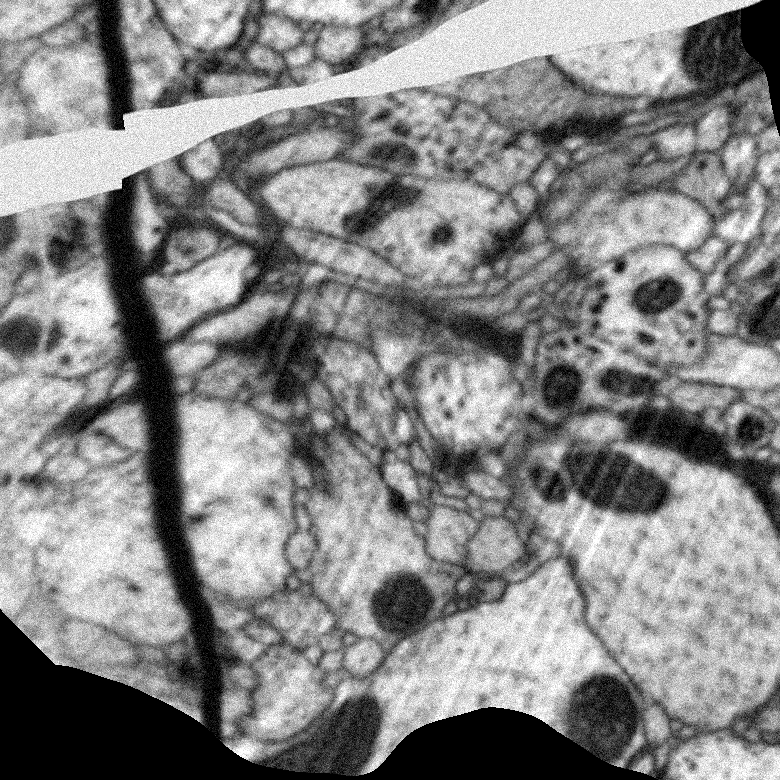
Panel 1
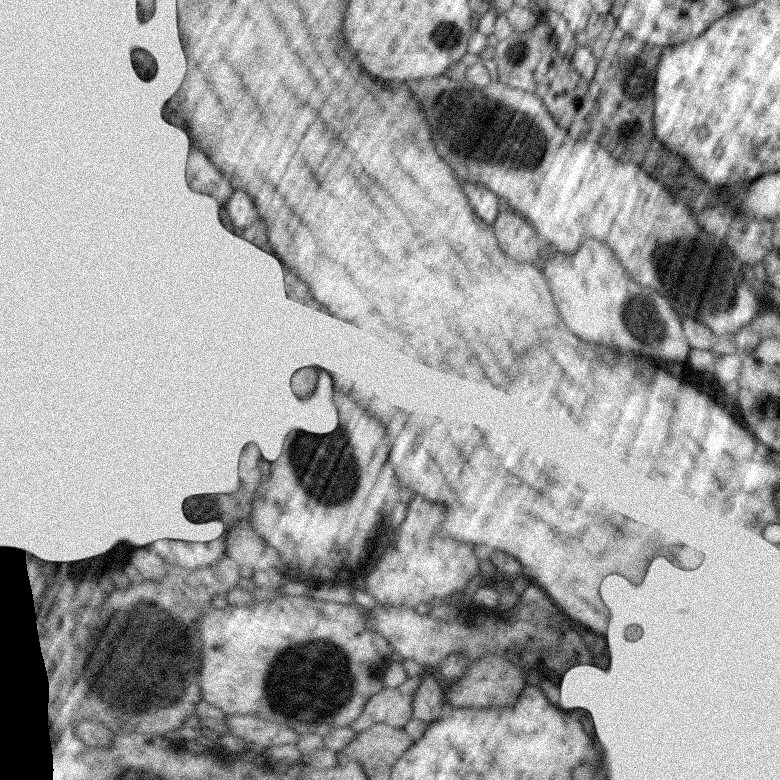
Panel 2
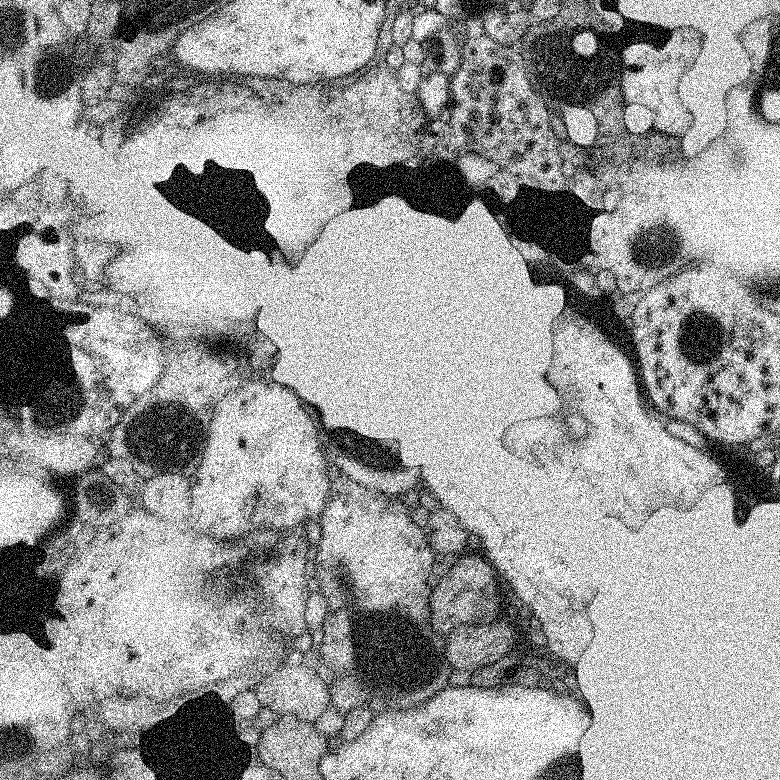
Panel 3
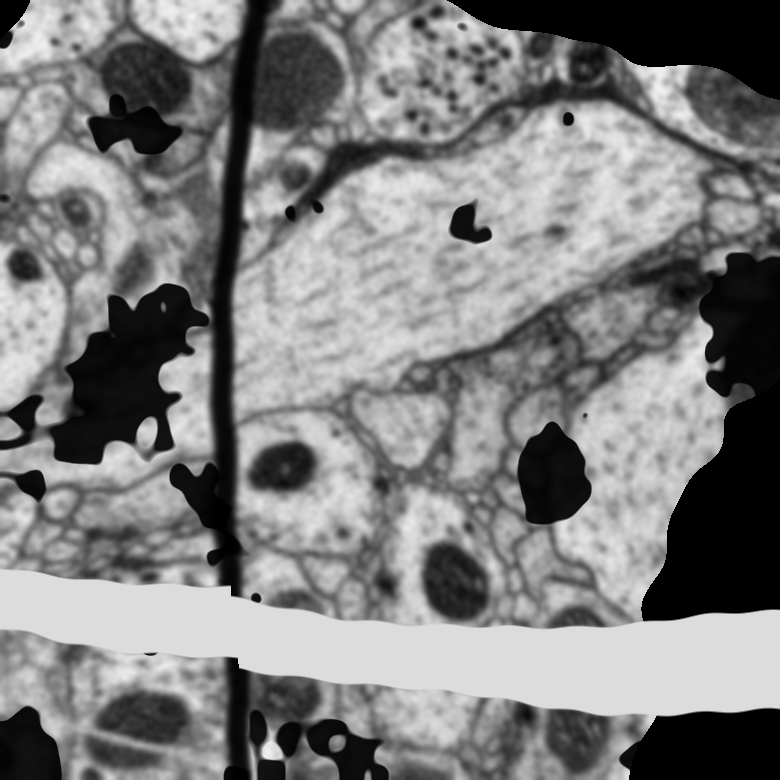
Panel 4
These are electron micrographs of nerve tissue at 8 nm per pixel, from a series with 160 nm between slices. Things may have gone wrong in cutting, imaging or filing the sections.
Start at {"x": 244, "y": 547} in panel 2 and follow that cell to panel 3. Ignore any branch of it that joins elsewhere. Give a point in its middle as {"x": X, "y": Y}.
{"x": 172, "y": 496}

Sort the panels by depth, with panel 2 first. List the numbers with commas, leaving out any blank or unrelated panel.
2, 4, 3, 1

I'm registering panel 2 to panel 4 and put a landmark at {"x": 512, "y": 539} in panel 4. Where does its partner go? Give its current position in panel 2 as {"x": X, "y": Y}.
{"x": 386, "y": 715}

